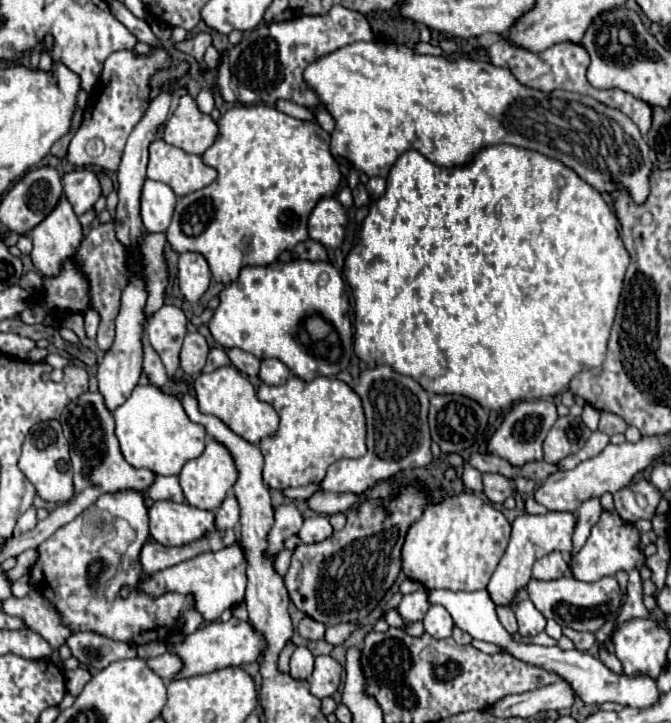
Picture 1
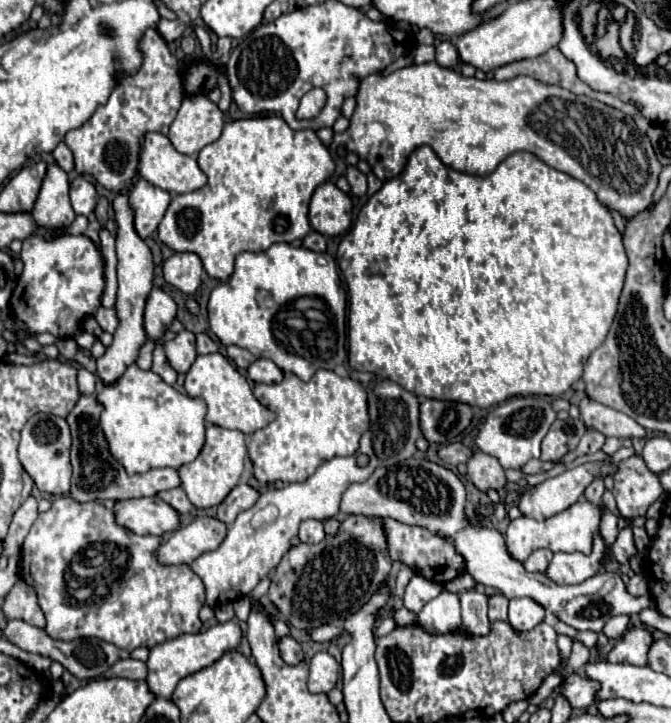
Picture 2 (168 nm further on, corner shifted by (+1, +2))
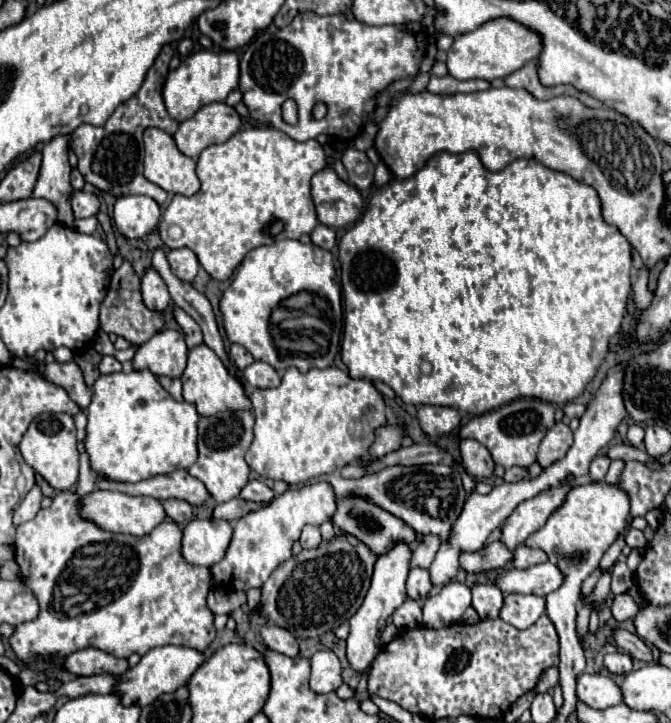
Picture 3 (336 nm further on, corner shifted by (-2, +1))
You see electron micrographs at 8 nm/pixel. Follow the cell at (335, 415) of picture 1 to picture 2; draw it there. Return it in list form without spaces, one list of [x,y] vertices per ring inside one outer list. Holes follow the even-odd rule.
[[[317,370],[309,382],[299,380],[295,374],[285,374],[283,382],[279,384],[255,384],[253,394],[263,406],[277,414],[277,418],[269,426],[253,432],[249,442],[253,476],[263,484],[273,484],[277,480],[301,482],[307,480],[325,460],[331,460],[335,456],[353,456],[359,448],[363,432],[369,428],[367,392],[361,388],[359,382],[351,380],[349,376],[341,378],[331,370]]]

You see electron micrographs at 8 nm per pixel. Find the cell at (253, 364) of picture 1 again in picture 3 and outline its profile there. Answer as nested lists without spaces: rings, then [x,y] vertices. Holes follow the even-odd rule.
[[[230,345],[230,359],[234,361],[234,365],[242,371],[244,367],[248,367],[250,363],[254,363],[254,357],[242,347],[242,345]]]

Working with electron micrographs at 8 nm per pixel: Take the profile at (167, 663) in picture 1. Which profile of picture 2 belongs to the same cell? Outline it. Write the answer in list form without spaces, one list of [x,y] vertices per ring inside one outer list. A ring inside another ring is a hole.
[[[127,658],[127,660],[119,660],[117,664],[113,664],[103,676],[123,676],[123,678],[131,678],[131,680],[143,680],[147,678],[147,664],[135,658]]]

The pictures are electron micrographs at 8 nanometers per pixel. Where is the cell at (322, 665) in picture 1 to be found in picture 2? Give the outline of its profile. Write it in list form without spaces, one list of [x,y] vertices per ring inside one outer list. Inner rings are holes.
[[[317,652],[311,662],[311,674],[309,674],[309,692],[311,694],[325,694],[335,688],[339,680],[340,665],[335,658],[327,652]]]

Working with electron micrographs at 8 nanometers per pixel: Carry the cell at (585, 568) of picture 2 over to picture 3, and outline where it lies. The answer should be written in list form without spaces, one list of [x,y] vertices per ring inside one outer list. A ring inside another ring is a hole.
[[[550,561],[534,565],[532,569],[504,569],[494,577],[494,585],[502,593],[534,593],[548,595],[562,583],[562,573]]]

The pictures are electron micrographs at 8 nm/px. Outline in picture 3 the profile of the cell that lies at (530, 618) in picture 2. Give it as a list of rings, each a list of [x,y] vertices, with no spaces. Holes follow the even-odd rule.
[[[508,593],[504,595],[504,605],[500,609],[500,619],[514,625],[516,629],[528,629],[536,623],[536,619],[544,613],[546,601],[538,595],[520,595]]]

